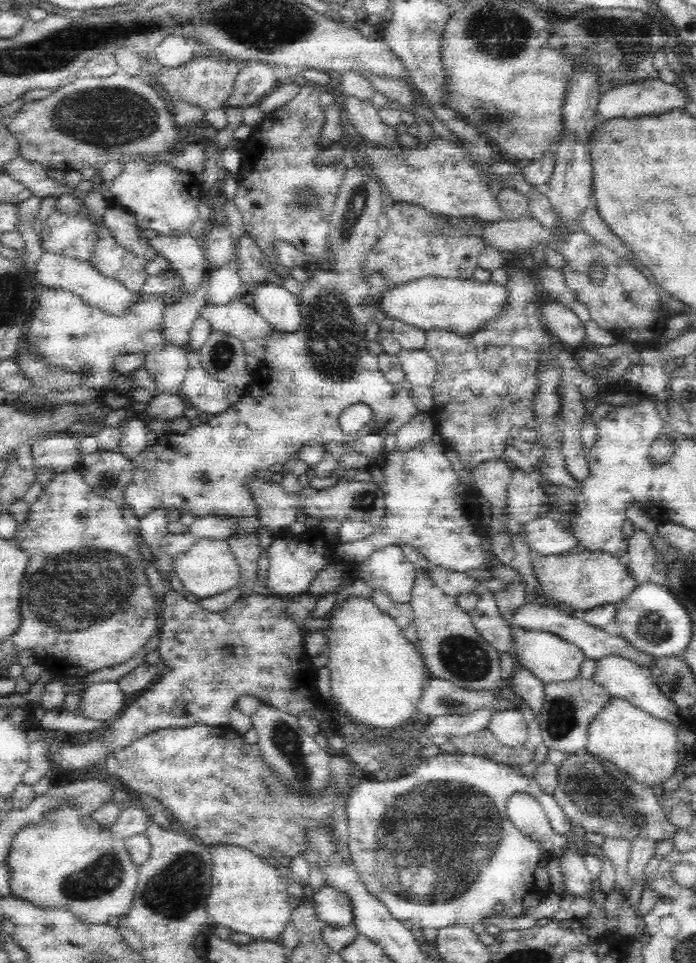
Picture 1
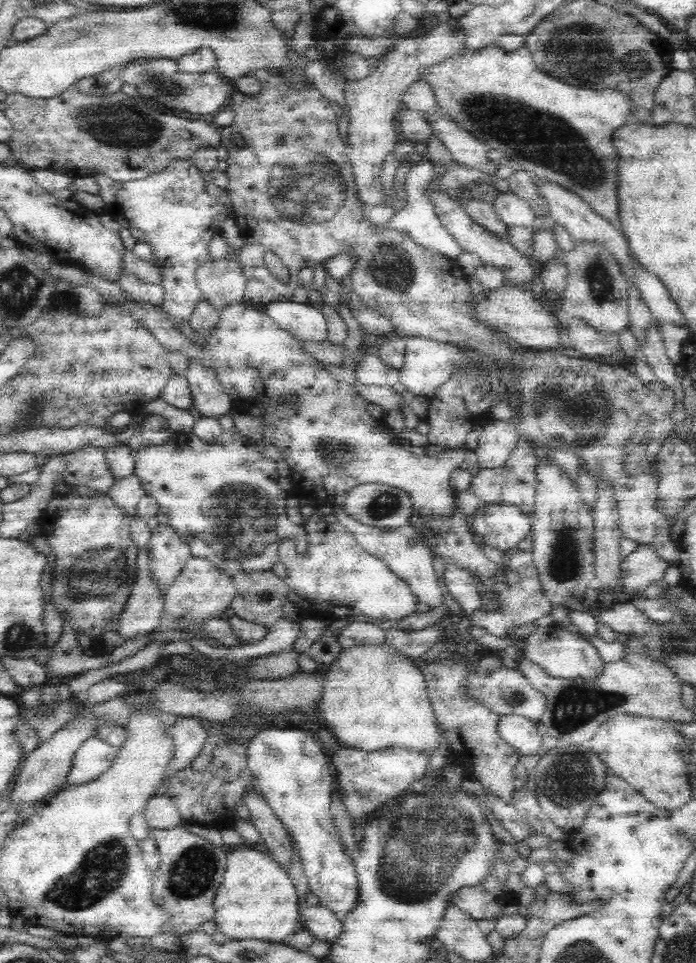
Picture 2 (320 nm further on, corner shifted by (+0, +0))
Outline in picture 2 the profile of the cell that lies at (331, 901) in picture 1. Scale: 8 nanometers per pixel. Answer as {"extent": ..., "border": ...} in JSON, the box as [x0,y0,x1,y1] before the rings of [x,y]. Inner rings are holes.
{"extent":[301,907,342,946],"border":[[[306,907],[301,913],[304,930],[310,932],[320,942],[327,942],[329,946],[334,944],[340,936],[342,921],[326,907]]]}

